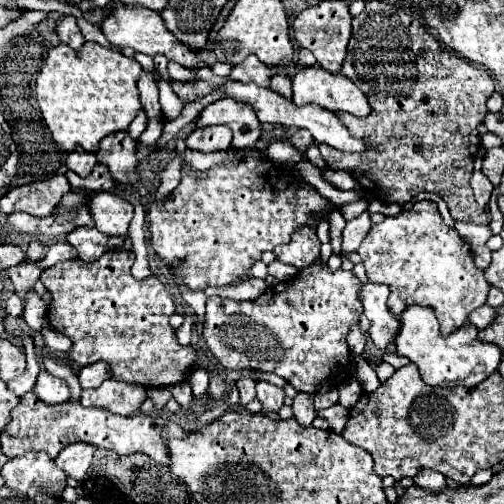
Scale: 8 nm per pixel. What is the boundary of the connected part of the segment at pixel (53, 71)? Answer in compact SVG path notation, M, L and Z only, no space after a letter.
M85 42L83 48L71 50L65 44L59 44L49 50L49 56L39 70L37 82L35 82L35 96L39 102L39 108L43 112L43 120L47 128L51 130L53 140L67 152L71 152L75 146L81 146L87 152L95 152L101 138L127 130L131 120L137 116L141 102L139 102L139 92L137 92L137 78L141 74L141 66L137 60L123 56L121 52L103 48L97 42Z

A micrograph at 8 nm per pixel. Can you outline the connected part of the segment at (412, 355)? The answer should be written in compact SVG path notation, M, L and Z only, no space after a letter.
M409 306L399 316L401 320L401 332L397 334L395 346L401 356L407 356L413 364L419 366L421 378L429 386L467 386L473 388L479 382L483 382L487 376L491 376L499 362L501 362L501 350L495 344L487 344L477 340L477 328L473 324L461 326L457 332L443 336L439 330L439 322L431 308L423 306Z

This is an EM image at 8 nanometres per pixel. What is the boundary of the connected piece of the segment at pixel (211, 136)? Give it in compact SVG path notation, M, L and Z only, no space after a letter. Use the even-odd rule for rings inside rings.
M205 126L191 132L187 138L187 148L199 150L203 154L231 148L231 130L227 126Z

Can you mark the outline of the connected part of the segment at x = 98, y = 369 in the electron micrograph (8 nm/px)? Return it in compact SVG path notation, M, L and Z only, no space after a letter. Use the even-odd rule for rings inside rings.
M95 362L81 368L79 372L79 382L83 388L99 388L107 378L113 378L113 374L109 372L109 364L105 362Z

